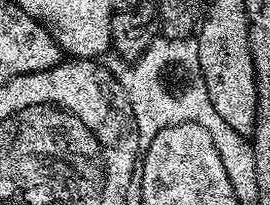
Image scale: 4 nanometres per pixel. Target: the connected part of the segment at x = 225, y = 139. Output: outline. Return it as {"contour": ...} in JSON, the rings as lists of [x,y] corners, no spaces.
{"contour":[[[158,37],[151,43],[150,49],[144,51],[134,62],[126,60],[121,56],[111,56],[106,63],[112,75],[118,80],[128,94],[128,100],[134,111],[135,127],[139,131],[139,145],[141,150],[149,147],[150,142],[162,131],[176,124],[196,124],[201,125],[210,133],[213,138],[215,148],[219,153],[222,163],[226,168],[229,177],[234,177],[236,183],[246,179],[246,171],[250,169],[250,163],[254,158],[251,142],[231,128],[229,124],[215,110],[211,104],[209,89],[206,88],[205,78],[202,77],[201,62],[198,60],[197,45],[193,40],[186,37]]]}

